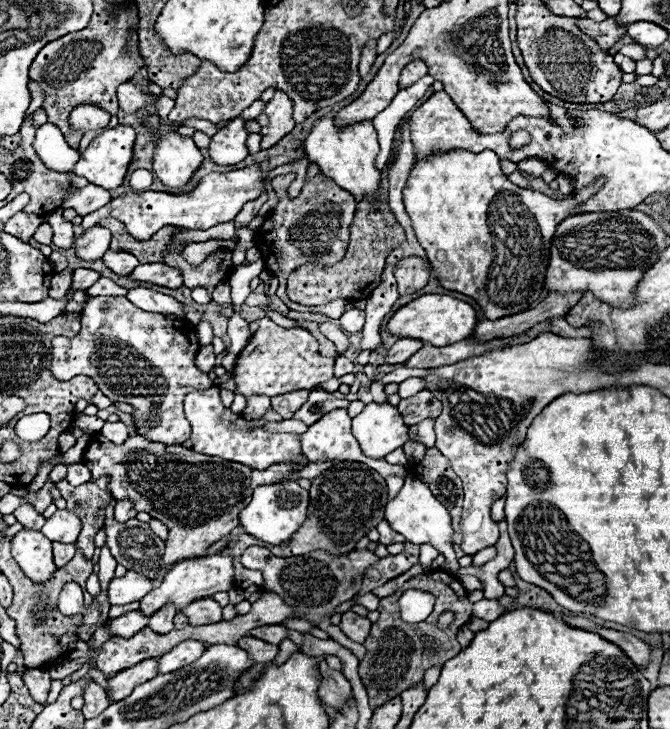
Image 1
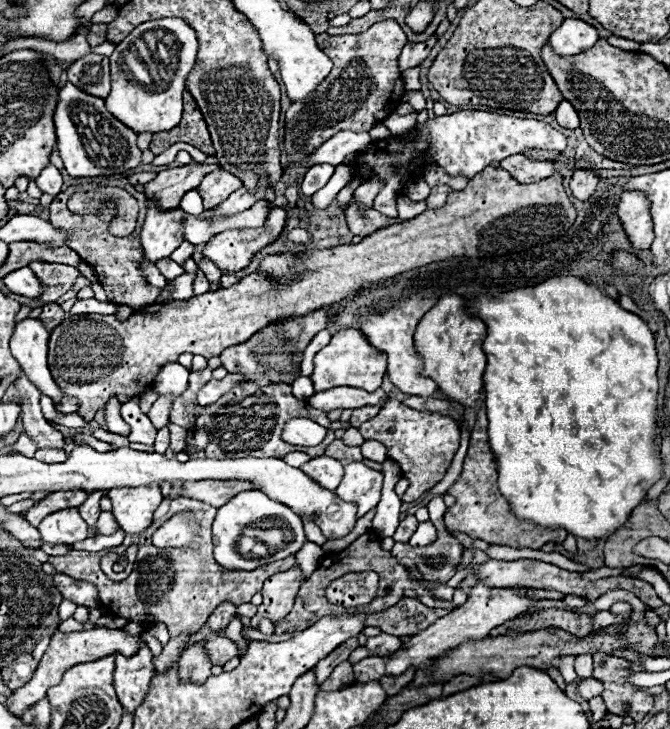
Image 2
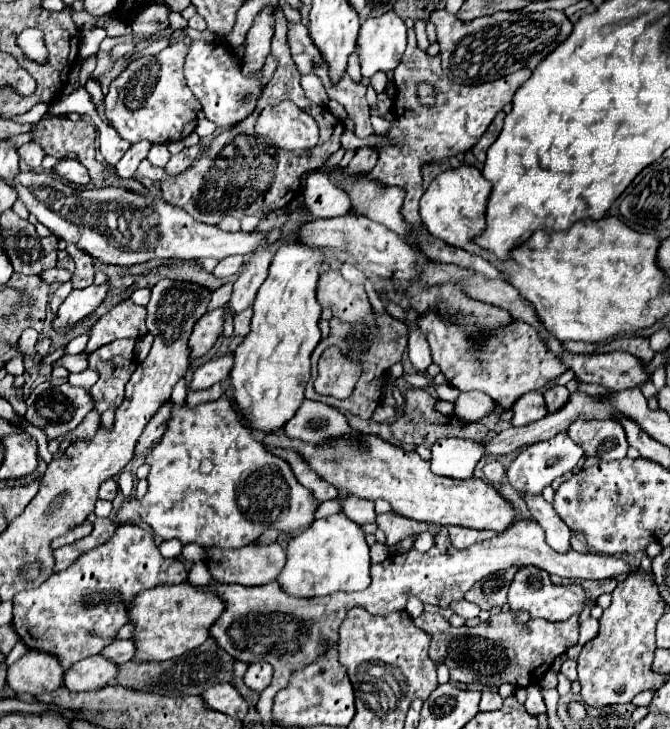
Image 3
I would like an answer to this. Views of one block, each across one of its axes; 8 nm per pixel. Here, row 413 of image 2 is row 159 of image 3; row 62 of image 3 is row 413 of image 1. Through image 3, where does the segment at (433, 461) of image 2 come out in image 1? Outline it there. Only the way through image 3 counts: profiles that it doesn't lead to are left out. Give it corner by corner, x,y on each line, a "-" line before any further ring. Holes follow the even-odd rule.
422,390
410,398
402,398
398,412
406,426
416,426
426,418
436,420
440,416
440,402
428,390

